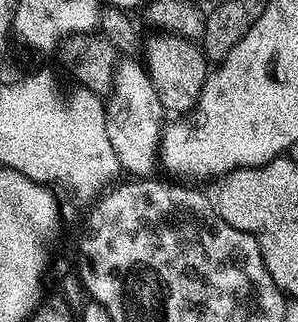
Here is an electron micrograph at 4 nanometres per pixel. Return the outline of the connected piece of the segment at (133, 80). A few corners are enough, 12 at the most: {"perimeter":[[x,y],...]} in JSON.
{"perimeter":[[142,61],[116,65],[105,132],[128,175],[157,166],[165,111]]}

